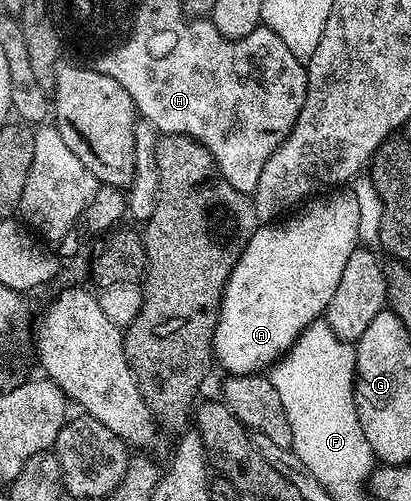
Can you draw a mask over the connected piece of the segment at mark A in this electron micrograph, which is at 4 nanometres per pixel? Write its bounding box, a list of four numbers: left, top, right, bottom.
[212,191,358,374]

